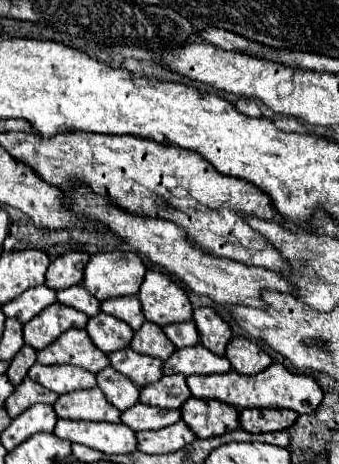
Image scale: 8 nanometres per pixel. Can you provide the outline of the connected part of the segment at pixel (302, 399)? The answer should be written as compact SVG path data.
M272 364L254 376L230 370L228 374L188 376L186 382L194 398L212 398L236 408L288 408L298 414L310 414L322 402L322 390L314 378L304 374L292 374L282 364Z

